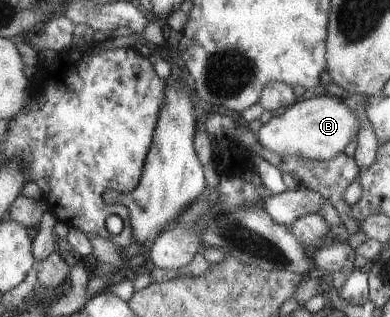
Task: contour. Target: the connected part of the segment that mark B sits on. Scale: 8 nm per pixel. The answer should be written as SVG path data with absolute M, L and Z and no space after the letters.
M325 94L311 99L299 98L283 115L271 117L259 129L259 145L282 157L303 157L313 160L329 160L344 152L347 143L358 134L359 119L347 108L343 99Z

